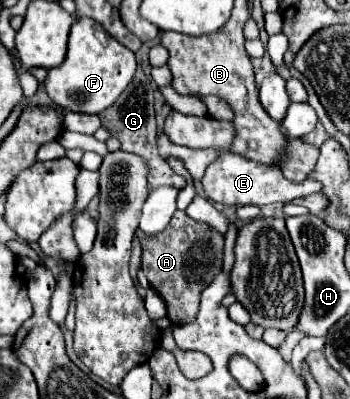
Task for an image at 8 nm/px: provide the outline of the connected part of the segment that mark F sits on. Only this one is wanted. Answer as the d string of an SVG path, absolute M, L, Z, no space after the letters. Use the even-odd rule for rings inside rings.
M79 17L69 35L69 49L63 65L49 69L45 79L45 89L55 105L79 113L101 113L111 107L117 97L127 89L137 69L135 53L115 41L103 25L91 21L89 17Z

